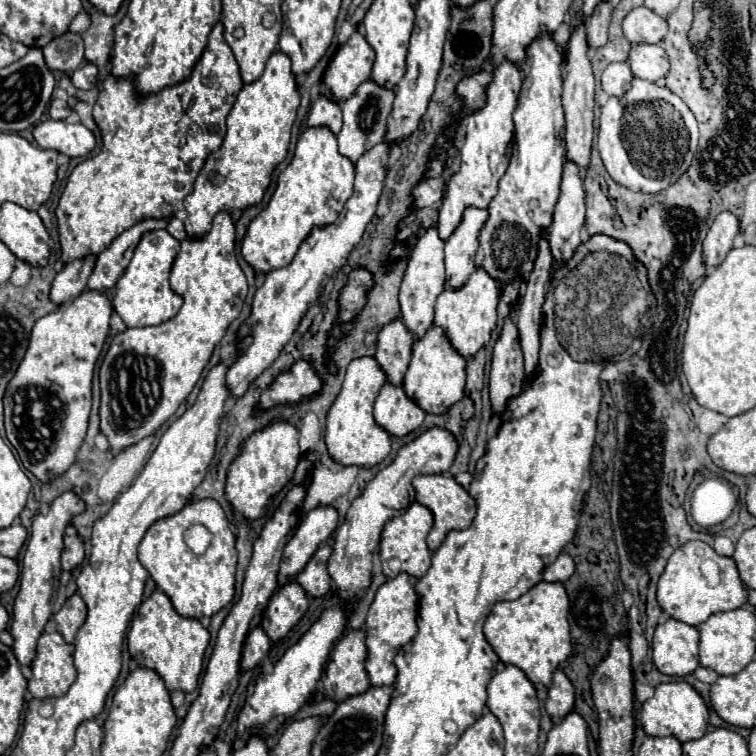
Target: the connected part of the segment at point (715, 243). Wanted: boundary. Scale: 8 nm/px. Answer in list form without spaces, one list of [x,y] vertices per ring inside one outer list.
[[[724,210],[716,216],[704,240],[704,264],[706,268],[720,264],[732,250],[732,240],[740,232],[740,220],[736,214]]]

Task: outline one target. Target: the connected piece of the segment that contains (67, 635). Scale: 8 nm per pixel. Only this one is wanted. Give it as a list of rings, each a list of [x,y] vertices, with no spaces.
[[[74,594],[74,596],[70,596],[66,602],[64,602],[64,606],[54,614],[54,620],[56,620],[56,624],[58,624],[58,632],[62,634],[62,638],[68,642],[68,644],[72,644],[74,642],[74,636],[76,636],[76,632],[78,632],[78,628],[84,624],[84,620],[86,620],[86,604],[84,604],[84,600],[78,596],[78,594]]]

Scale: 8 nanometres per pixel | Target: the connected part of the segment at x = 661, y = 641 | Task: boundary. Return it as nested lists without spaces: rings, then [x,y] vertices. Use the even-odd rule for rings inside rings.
[[[668,618],[664,624],[658,624],[652,640],[654,666],[668,676],[686,676],[698,668],[698,630],[690,624]]]

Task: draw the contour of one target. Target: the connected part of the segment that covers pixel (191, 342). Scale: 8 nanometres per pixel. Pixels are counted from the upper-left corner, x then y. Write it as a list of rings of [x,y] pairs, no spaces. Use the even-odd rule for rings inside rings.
[[[230,212],[216,214],[212,222],[212,230],[200,238],[186,238],[180,246],[180,252],[174,260],[170,286],[184,298],[180,312],[158,326],[152,328],[128,328],[112,338],[110,350],[100,368],[100,388],[102,388],[102,404],[100,404],[100,430],[110,440],[110,452],[118,454],[122,448],[136,444],[144,436],[156,432],[160,424],[164,424],[178,406],[192,392],[196,382],[202,376],[204,366],[208,364],[212,350],[226,334],[230,322],[238,318],[248,286],[242,268],[236,262],[234,250],[234,222]]]

